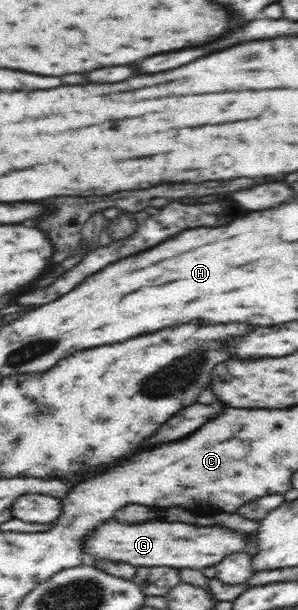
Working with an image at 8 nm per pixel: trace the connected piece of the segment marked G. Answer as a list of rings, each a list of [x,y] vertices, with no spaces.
[[[159,516],[141,524],[121,524],[115,519],[105,522],[95,530],[87,540],[87,552],[91,556],[127,563],[135,567],[165,566],[171,568],[190,568],[201,570],[217,566],[229,554],[247,552],[255,544],[255,533],[243,533],[219,526],[189,526],[189,524],[171,524]]]

